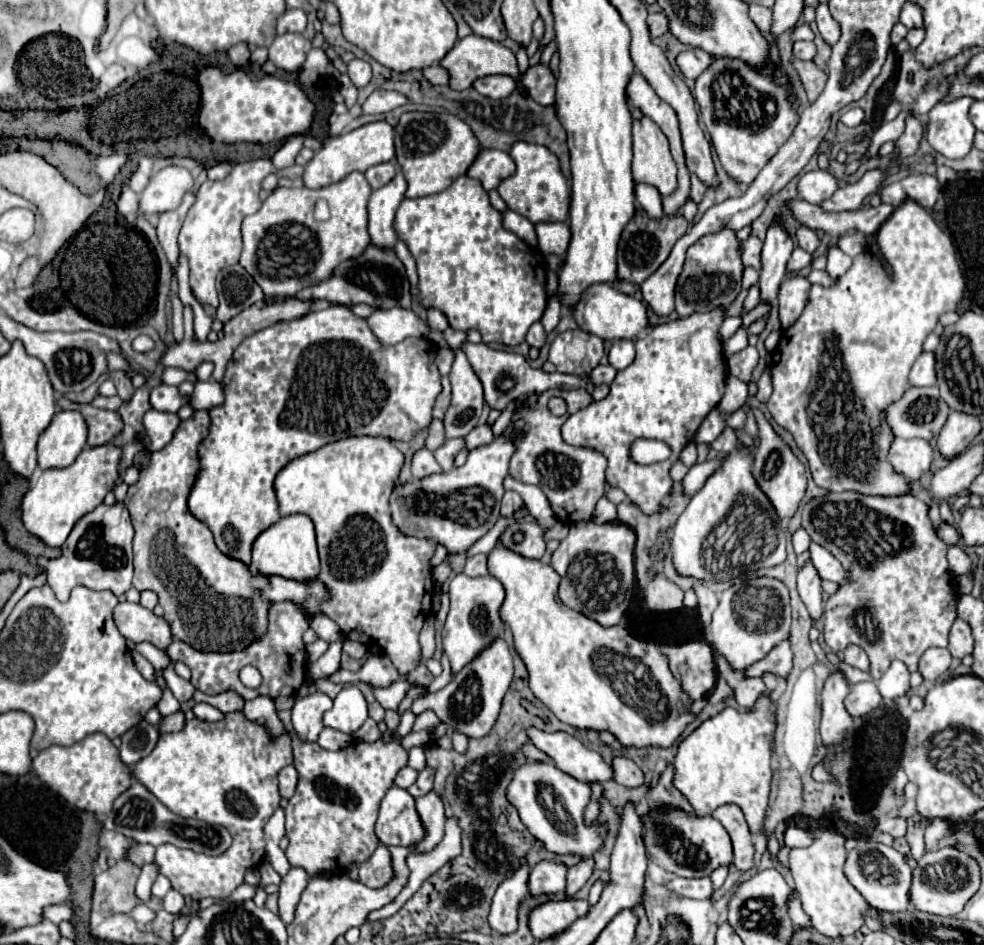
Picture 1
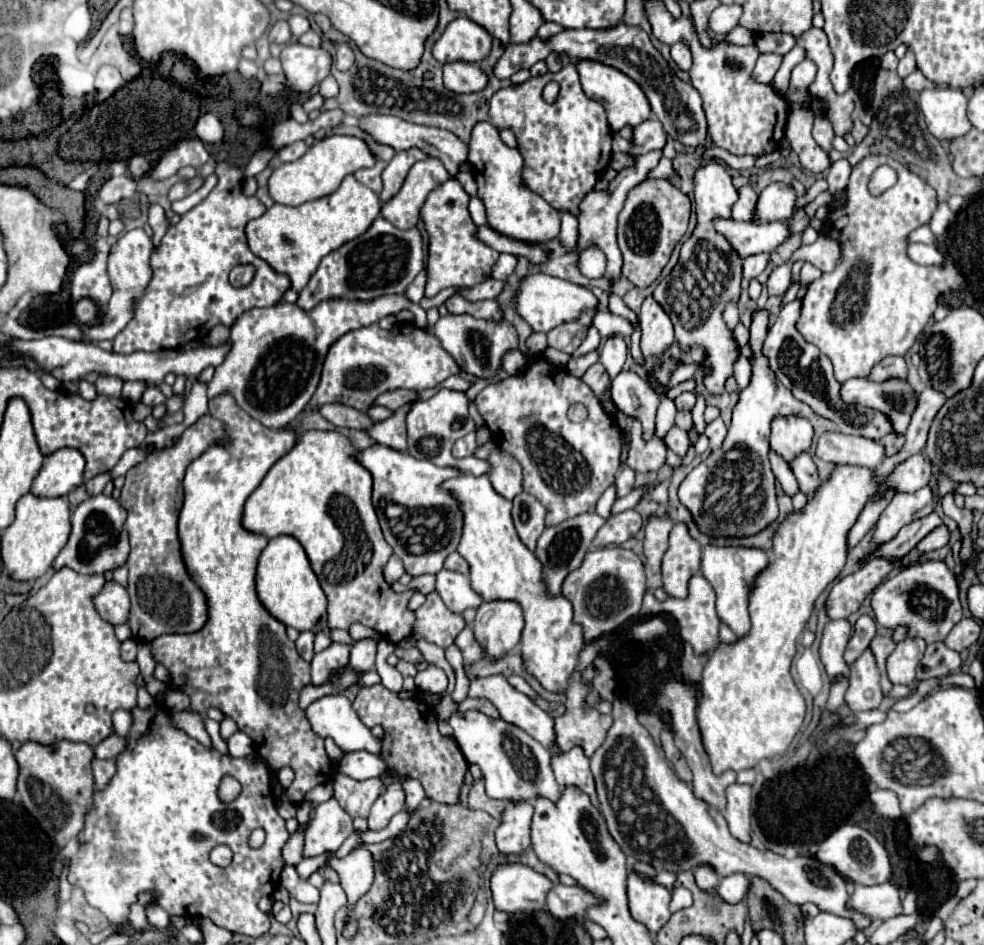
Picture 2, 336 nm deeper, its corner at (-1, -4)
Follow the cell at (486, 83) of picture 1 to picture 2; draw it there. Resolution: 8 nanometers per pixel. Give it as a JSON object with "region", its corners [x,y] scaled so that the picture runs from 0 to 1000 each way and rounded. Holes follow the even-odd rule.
{"region":[[[458,66],[450,70],[450,87],[462,99],[479,99],[489,97],[497,89],[497,83],[485,68]]]}

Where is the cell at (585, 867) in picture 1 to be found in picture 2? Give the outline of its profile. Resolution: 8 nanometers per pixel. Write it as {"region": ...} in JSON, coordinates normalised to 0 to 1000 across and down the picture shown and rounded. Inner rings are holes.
{"region":[[[582,792],[582,794],[574,796],[572,800],[562,800],[560,811],[562,811],[564,825],[570,832],[588,834],[590,838],[595,838],[601,844],[603,853],[609,855],[609,847],[605,840],[605,825],[599,815],[599,802],[595,802],[590,792]]]}

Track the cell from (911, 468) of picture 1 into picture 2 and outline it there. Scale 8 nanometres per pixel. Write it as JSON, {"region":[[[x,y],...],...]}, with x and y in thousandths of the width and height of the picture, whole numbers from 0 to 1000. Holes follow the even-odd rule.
{"region":[[[840,457],[830,468],[830,483],[838,489],[889,497],[899,487],[899,474],[883,463],[867,463],[855,457]]]}

